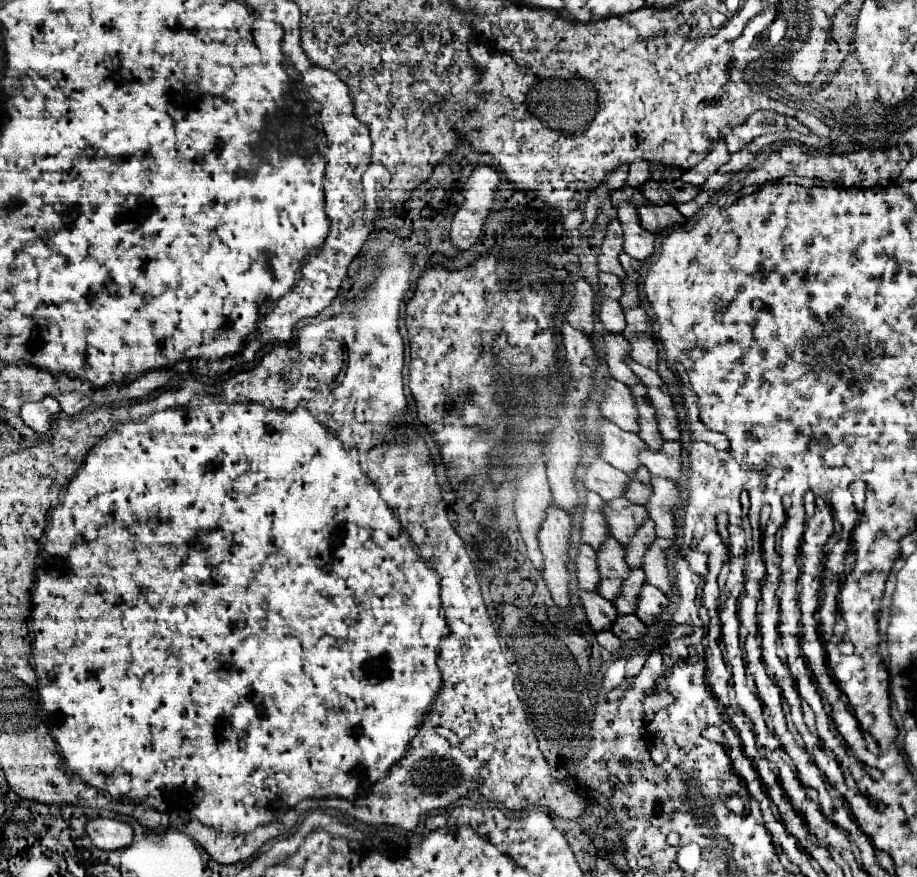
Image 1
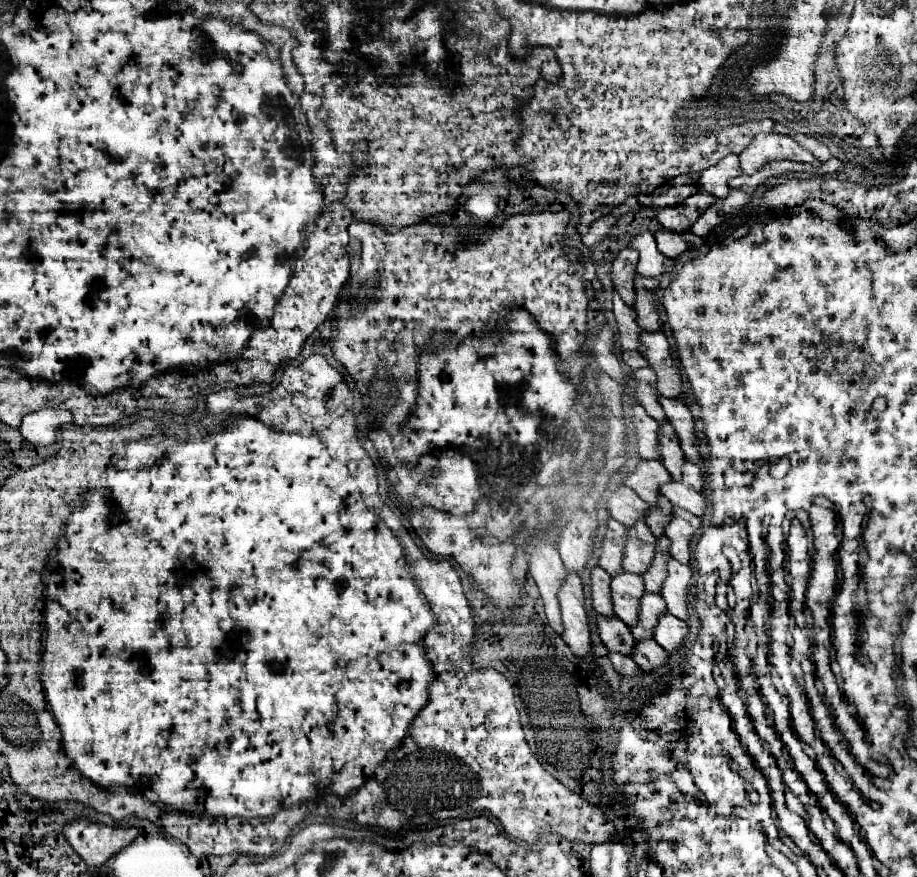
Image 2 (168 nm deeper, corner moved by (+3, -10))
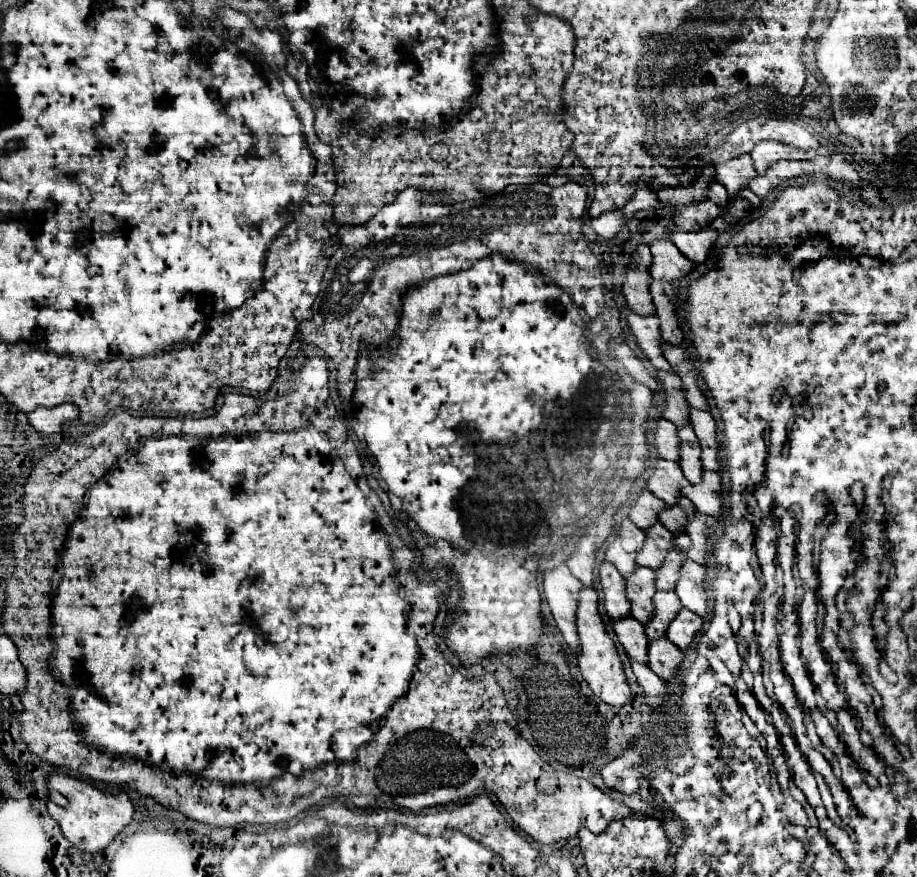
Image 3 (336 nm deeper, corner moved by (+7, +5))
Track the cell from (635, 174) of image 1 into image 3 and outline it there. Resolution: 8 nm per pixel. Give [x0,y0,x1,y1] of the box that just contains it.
[656,167,712,205]

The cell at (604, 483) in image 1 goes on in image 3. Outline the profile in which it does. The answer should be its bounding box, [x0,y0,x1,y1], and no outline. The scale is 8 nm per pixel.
[628,489,664,529]

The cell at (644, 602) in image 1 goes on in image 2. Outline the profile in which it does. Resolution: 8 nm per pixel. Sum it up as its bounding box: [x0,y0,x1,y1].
[654,614,690,652]

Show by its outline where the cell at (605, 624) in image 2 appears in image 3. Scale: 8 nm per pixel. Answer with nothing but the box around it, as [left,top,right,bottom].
[612,617,648,663]

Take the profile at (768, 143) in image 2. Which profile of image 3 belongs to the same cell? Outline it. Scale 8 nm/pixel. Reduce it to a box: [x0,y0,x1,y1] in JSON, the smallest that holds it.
[750,141,828,173]

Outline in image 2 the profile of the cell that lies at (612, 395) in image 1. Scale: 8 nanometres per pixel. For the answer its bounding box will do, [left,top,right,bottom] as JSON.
[632,406,660,460]

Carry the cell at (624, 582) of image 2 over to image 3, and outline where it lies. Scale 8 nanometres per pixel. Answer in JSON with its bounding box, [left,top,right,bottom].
[626,567,654,623]

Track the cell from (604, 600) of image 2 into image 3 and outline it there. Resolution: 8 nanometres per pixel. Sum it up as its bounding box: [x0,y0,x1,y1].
[600,561,630,619]

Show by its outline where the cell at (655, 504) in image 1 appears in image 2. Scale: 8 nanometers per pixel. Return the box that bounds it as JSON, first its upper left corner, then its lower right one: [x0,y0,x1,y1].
[666,508,702,564]

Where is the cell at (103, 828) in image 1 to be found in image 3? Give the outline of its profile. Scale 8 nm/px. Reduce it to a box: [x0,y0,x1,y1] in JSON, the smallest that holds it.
[48,773,132,853]

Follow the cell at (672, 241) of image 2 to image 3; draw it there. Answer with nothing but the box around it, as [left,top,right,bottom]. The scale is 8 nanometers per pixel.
[670,227,718,263]

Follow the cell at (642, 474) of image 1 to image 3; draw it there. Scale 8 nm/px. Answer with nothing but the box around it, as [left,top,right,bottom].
[658,497,694,533]

